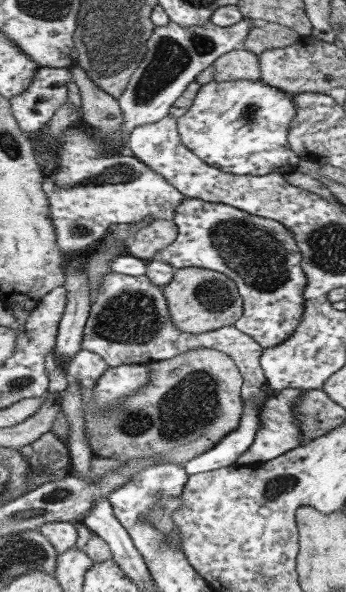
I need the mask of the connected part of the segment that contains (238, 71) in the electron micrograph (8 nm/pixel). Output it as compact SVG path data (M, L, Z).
M241 46L218 57L211 68L214 70L214 80L219 82L237 79L260 80L259 56Z

